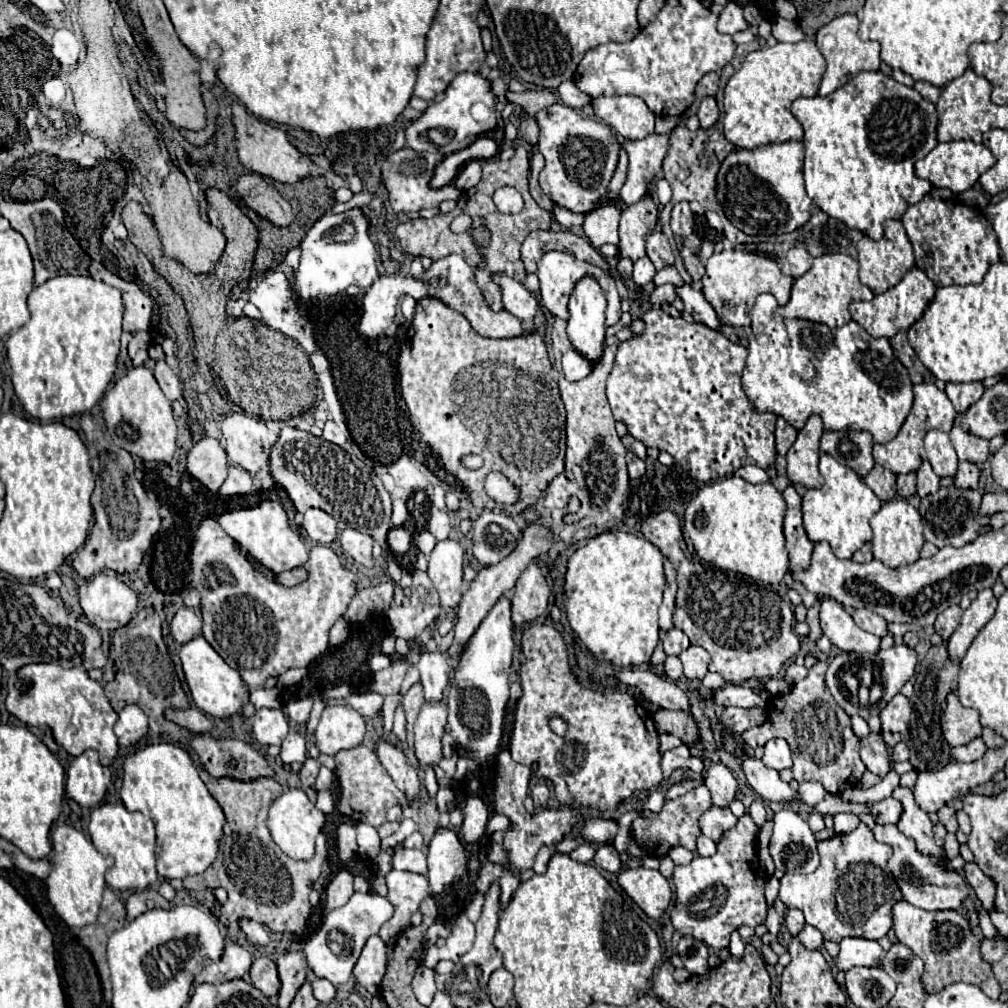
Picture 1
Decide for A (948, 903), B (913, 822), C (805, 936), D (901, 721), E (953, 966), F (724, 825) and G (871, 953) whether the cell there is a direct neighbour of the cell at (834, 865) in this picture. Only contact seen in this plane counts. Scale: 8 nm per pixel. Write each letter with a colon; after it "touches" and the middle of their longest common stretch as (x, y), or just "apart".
A: touches (887, 860)
B: apart
C: touches (817, 929)
D: apart
E: touches (892, 912)
F: apart
G: touches (859, 937)

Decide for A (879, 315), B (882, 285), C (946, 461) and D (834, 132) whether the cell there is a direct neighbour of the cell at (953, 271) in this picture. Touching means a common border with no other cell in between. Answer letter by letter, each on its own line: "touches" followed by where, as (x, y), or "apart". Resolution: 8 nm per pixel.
A: touches (926, 275)
B: touches (909, 241)
C: apart
D: touches (914, 202)

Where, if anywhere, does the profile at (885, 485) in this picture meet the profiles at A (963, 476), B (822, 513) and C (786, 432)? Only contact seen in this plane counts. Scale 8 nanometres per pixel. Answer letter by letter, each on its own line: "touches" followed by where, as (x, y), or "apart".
A: apart
B: touches (871, 489)
C: apart

